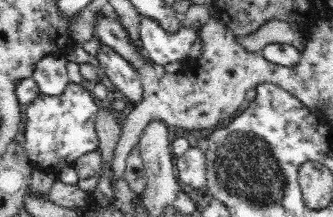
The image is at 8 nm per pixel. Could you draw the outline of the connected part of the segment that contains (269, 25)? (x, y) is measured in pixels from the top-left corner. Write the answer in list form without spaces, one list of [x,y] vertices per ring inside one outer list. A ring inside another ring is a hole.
[[[268,20],[255,33],[247,37],[235,35],[235,39],[242,49],[250,53],[260,53],[264,47],[272,43],[292,45],[302,52],[307,44],[307,37],[296,25],[280,20]]]

